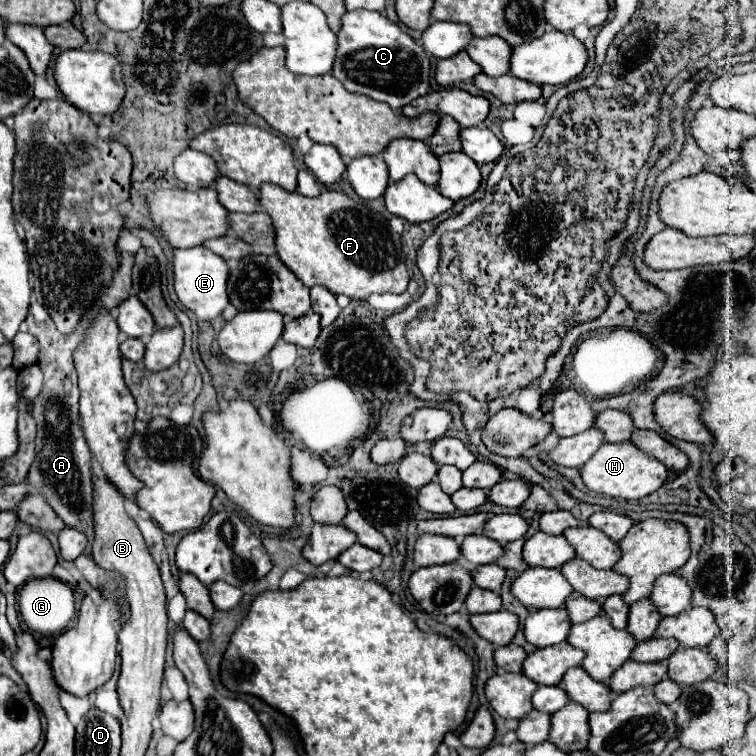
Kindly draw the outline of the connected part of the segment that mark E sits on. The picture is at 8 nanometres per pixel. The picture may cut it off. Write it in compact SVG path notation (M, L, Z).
M195 246L187 250L175 250L175 292L179 300L197 314L201 320L213 320L221 316L225 306L229 304L229 294L227 294L227 278L229 278L229 266L227 262L211 252L205 246Z

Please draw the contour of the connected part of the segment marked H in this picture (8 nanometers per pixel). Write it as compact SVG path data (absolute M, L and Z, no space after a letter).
M605 442L595 452L595 456L591 456L591 460L581 468L581 478L589 490L623 500L635 500L655 492L667 480L667 474L669 470L665 468L663 462L639 450L633 442L619 442L619 444Z

